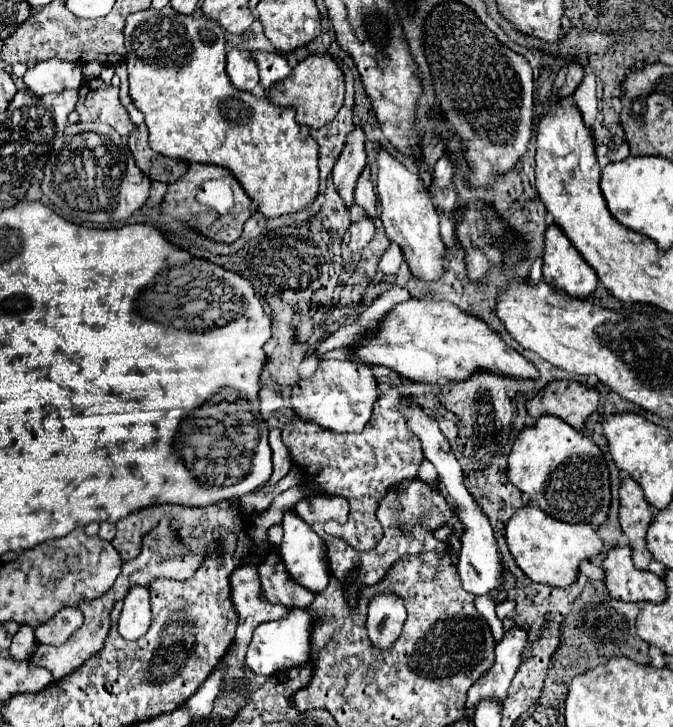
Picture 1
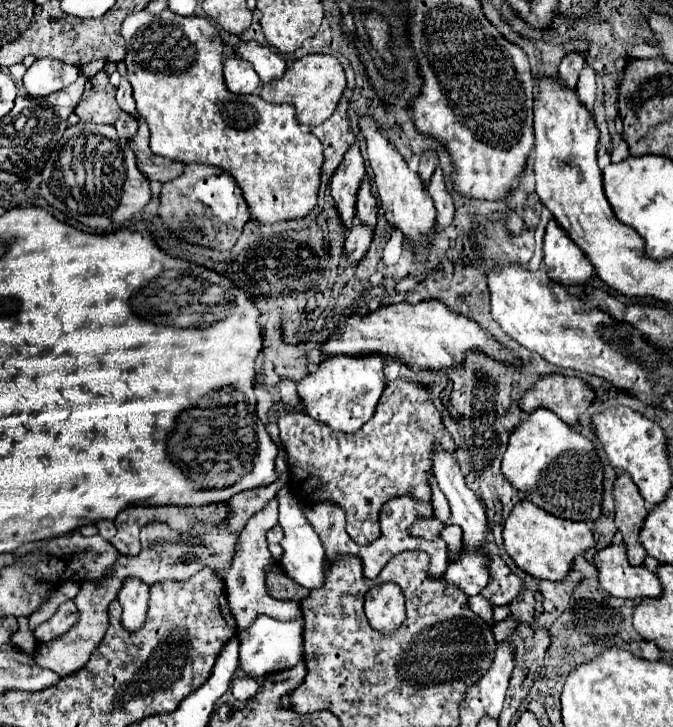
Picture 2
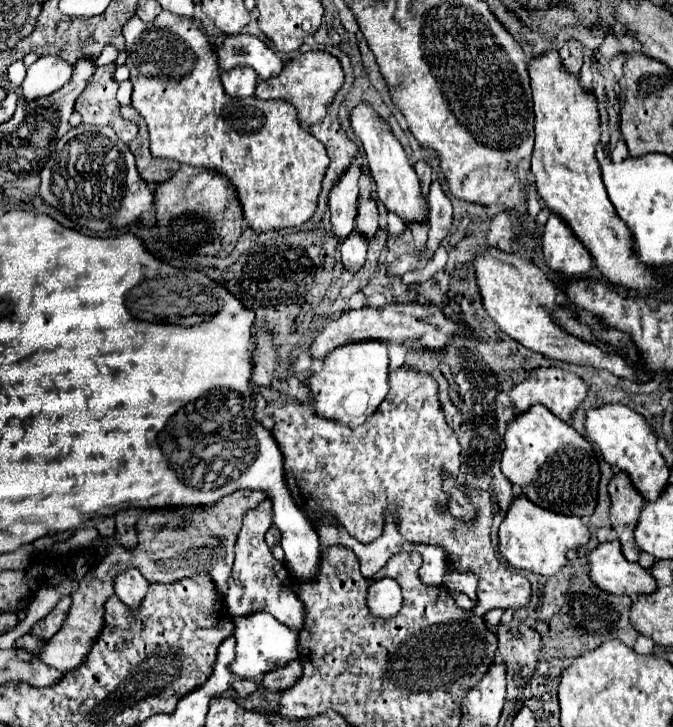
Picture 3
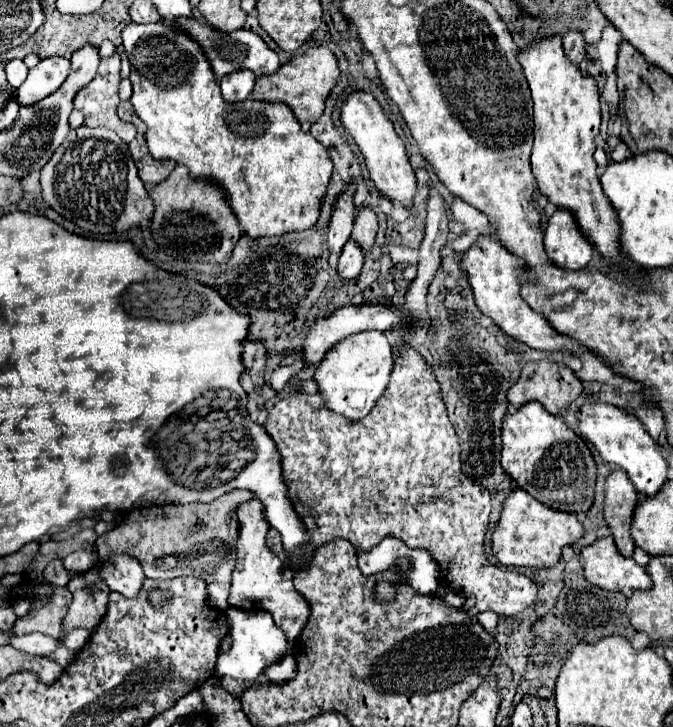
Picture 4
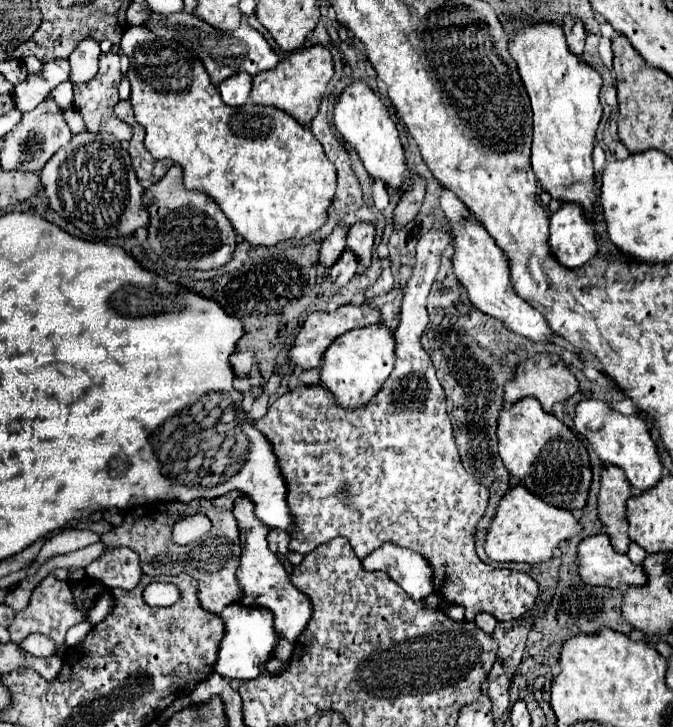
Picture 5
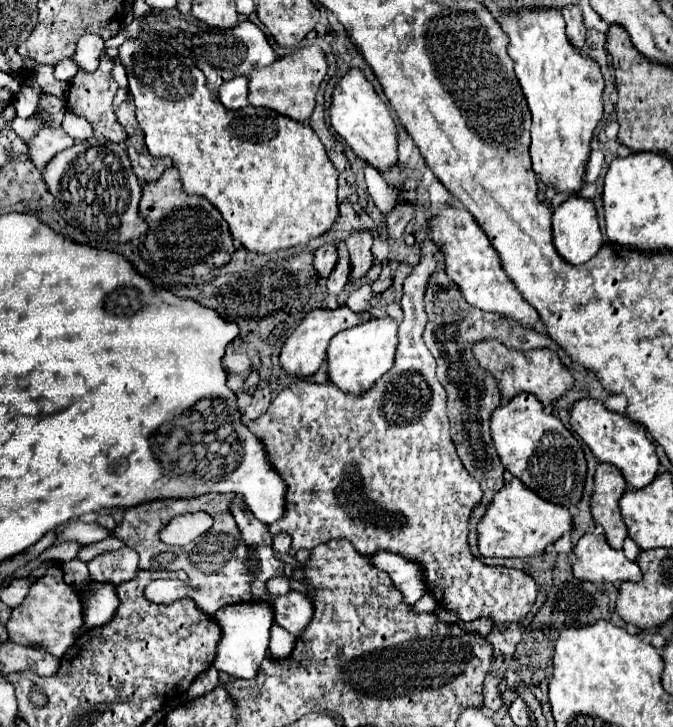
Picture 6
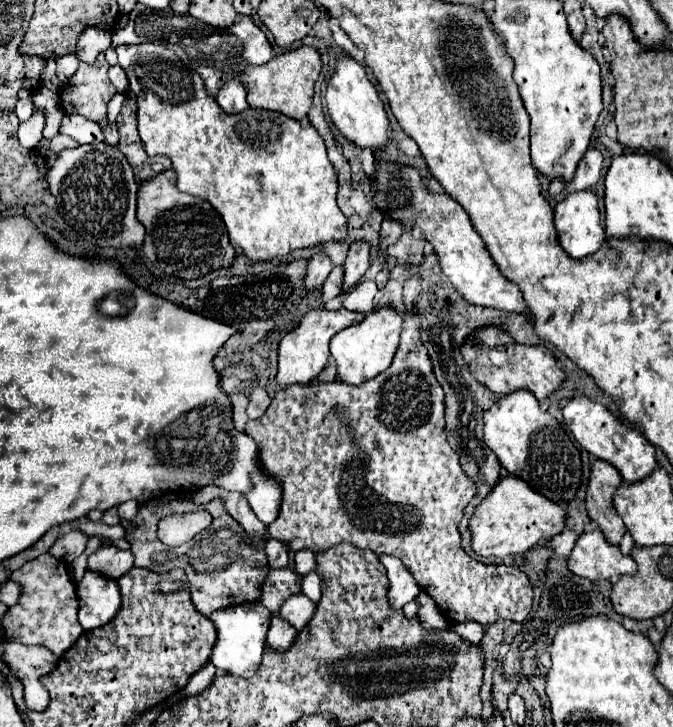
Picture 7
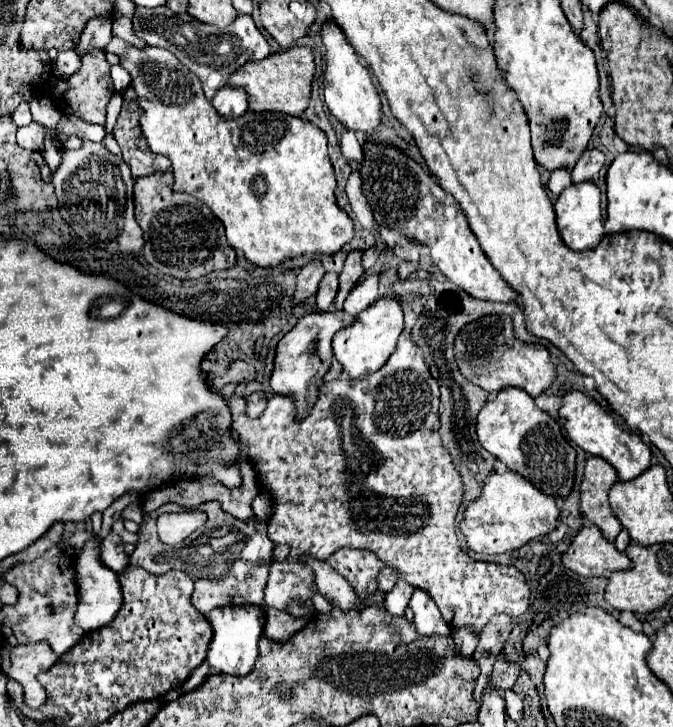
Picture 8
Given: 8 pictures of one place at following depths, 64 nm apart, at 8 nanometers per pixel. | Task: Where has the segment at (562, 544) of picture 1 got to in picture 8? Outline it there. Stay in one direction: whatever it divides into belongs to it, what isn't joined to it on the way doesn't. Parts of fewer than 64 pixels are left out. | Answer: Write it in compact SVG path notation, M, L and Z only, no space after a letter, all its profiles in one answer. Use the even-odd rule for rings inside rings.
M504 472L486 478L480 498L466 508L460 528L470 550L480 554L502 554L518 550L540 536L548 536L556 528L558 518L560 510L552 496L544 496L522 476L516 476L514 472Z

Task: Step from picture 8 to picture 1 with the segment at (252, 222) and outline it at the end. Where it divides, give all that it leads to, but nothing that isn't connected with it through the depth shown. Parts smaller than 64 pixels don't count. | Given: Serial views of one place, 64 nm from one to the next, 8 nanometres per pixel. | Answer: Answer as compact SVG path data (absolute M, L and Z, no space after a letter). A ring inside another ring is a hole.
M164 6L162 10L142 10L142 12L134 12L128 16L126 26L124 26L124 40L126 40L126 64L128 64L128 84L130 84L130 98L132 104L146 116L146 126L150 132L150 148L164 154L164 156L172 156L172 158L180 158L180 160L188 160L188 162L210 162L222 168L228 168L236 180L242 184L242 188L246 190L246 194L258 204L258 210L266 216L266 218L274 218L274 216L282 216L282 214L294 214L304 210L308 204L312 204L312 200L316 198L318 192L318 148L316 142L310 136L302 136L302 128L300 124L294 120L294 110L292 108L280 108L276 104L272 104L266 96L254 96L252 92L244 92L232 86L232 82L228 80L226 74L226 38L224 38L224 30L220 28L218 22L206 18L206 16L184 16L180 12L176 12L172 6Z

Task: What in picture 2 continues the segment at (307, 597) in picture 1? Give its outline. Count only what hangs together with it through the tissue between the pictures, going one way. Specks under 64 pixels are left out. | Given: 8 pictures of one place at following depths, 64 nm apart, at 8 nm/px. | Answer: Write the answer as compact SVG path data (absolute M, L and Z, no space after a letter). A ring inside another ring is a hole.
M274 562L268 572L266 572L266 578L268 578L268 592L272 598L276 600L296 600L296 602L302 602L304 598L308 598L310 590L302 588L300 584L292 582L286 572L282 570L282 566L278 562Z

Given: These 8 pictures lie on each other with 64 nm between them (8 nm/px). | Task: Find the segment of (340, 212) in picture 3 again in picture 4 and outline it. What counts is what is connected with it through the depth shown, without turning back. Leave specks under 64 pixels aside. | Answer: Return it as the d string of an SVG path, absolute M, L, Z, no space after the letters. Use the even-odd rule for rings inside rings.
M352 182L348 190L338 198L332 210L332 220L330 220L330 230L328 230L328 248L330 252L340 254L342 246L348 242L350 232L352 232L352 222L354 222L354 188L356 184Z

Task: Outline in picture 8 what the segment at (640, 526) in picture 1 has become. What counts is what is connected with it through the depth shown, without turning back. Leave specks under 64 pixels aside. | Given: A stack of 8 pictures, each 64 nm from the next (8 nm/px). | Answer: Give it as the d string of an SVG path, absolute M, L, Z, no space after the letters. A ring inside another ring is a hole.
M588 458L582 482L582 514L596 524L610 542L614 542L622 530L622 524L608 502L608 492L616 482L618 474L604 458Z

